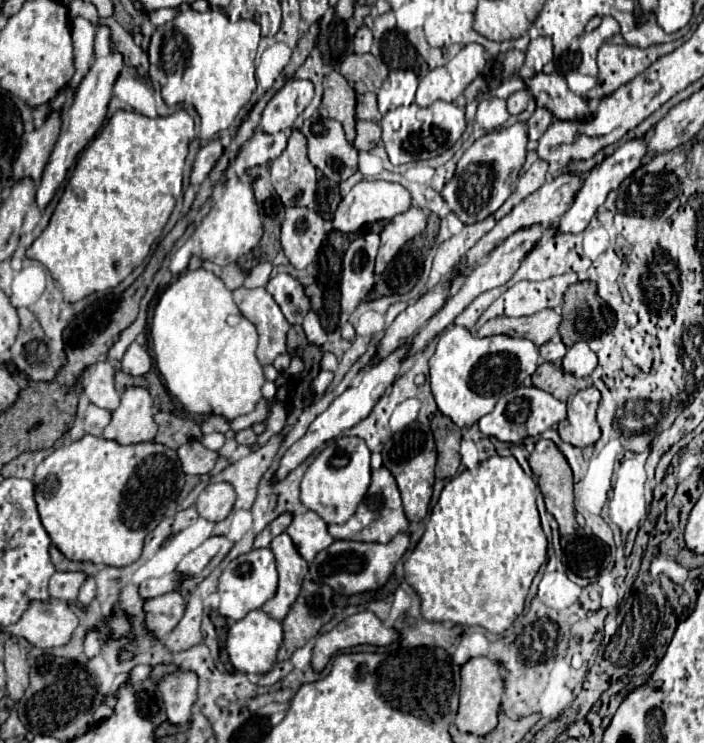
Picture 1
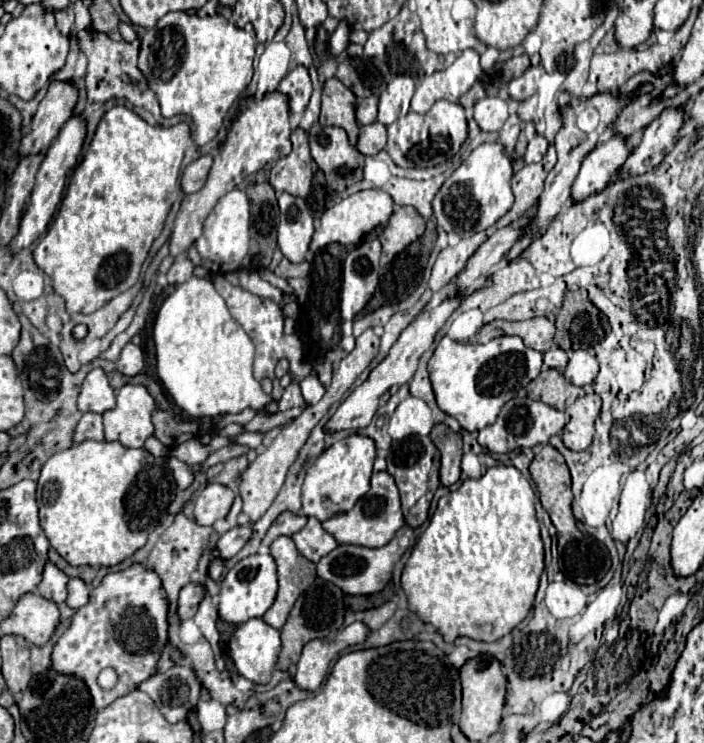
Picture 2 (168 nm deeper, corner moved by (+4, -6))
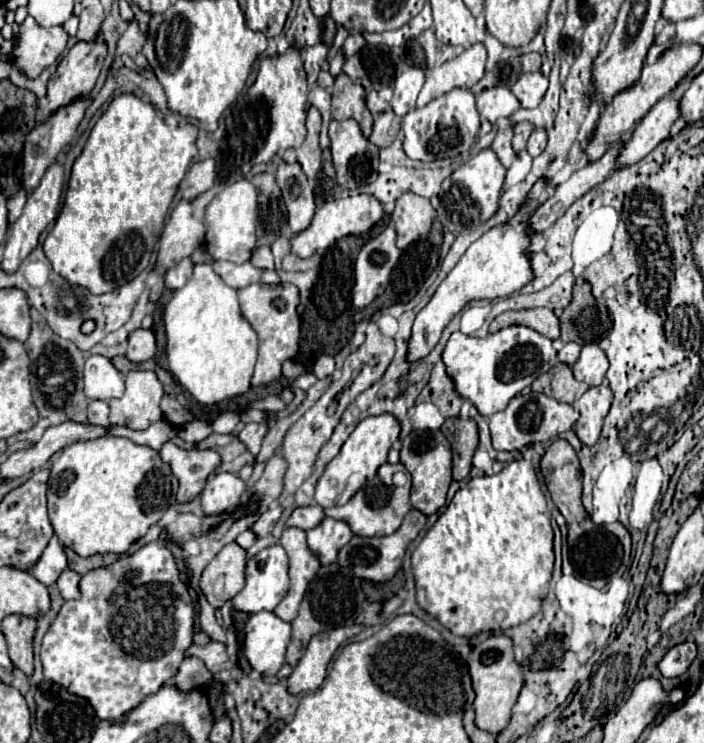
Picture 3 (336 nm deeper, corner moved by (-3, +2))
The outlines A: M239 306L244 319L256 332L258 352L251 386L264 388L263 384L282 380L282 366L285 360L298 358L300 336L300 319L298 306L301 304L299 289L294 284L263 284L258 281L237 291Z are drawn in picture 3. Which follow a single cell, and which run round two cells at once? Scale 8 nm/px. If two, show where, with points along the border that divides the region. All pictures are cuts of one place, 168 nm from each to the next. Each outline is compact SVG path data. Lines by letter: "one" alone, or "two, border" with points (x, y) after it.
A: one

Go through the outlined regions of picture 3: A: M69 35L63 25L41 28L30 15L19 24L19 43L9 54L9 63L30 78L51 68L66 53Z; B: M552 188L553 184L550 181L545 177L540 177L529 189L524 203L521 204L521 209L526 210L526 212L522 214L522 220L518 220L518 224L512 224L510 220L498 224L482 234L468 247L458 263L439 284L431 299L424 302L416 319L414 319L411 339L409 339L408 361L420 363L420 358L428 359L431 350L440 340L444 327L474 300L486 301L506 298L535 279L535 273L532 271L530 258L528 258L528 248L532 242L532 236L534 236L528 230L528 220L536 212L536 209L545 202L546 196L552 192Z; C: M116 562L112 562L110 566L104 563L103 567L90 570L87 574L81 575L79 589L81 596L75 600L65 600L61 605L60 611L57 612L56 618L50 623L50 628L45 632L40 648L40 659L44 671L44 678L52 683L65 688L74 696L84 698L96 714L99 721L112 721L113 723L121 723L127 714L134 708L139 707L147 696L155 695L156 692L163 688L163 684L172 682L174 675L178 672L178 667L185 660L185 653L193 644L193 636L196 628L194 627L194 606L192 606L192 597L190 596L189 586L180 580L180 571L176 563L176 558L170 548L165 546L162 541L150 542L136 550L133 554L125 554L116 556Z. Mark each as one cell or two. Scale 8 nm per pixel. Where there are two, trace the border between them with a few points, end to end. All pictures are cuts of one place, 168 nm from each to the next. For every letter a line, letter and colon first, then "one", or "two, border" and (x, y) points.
A: one
B: one
C: one

